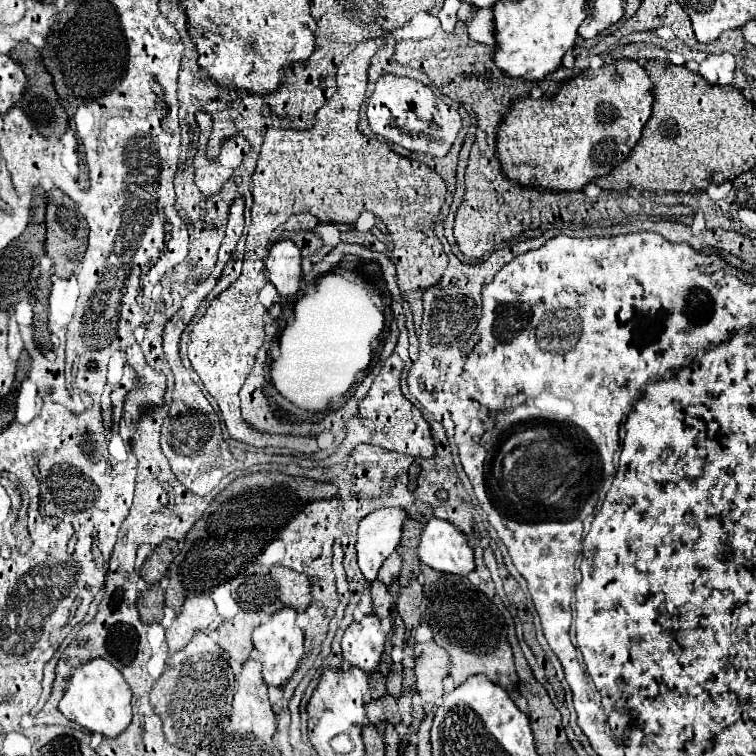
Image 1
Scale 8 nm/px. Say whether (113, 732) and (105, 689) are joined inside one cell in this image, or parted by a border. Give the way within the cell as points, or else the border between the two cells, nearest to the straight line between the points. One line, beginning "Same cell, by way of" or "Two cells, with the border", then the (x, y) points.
Same cell, by way of (107, 725)

